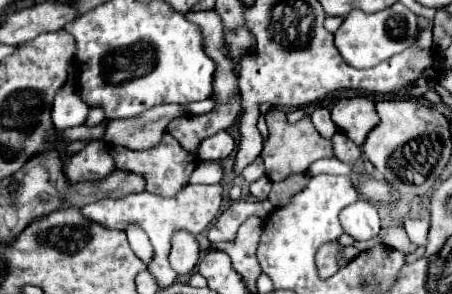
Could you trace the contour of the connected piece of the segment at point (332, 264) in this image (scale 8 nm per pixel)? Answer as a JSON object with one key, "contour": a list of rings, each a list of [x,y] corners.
{"contour":[[[332,241],[320,246],[316,252],[316,266],[322,278],[329,278],[339,270],[338,254],[339,242]]]}

